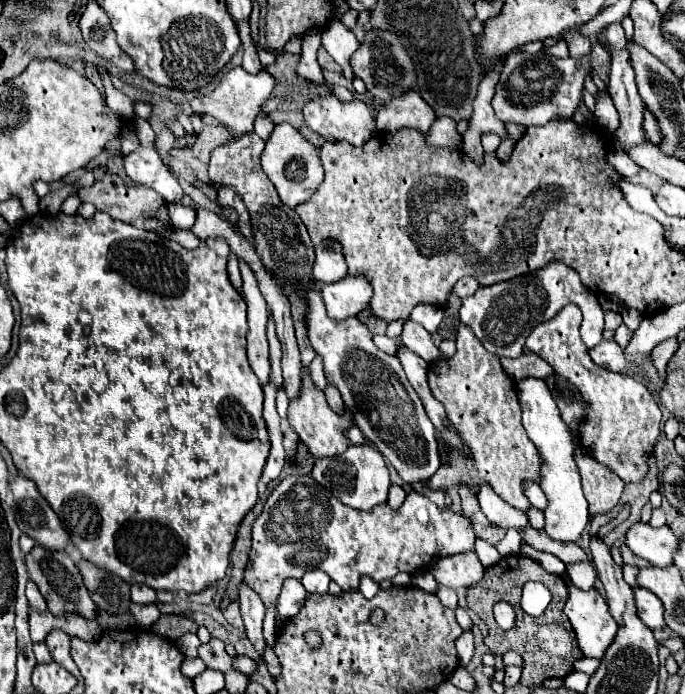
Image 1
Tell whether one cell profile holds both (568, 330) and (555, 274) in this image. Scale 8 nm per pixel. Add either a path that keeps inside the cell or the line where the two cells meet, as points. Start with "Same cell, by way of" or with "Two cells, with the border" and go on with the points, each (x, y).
Two cells, with the border (539, 324), (557, 316), (557, 313), (568, 304), (575, 304), (580, 307), (583, 314), (581, 337), (589, 349)

